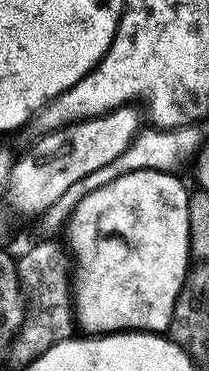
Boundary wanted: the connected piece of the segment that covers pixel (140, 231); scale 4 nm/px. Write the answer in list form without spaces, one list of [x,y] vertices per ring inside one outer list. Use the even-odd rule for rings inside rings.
[[[136,170],[121,175],[107,186],[98,190],[108,195],[106,209],[100,209],[96,237],[100,243],[100,253],[108,255],[108,265],[98,271],[98,303],[100,309],[88,309],[88,328],[90,335],[107,333],[143,333],[167,332],[166,328],[174,321],[174,308],[178,305],[178,296],[182,288],[188,285],[188,274],[192,269],[192,211],[190,215],[190,193],[177,172],[164,170]]]

